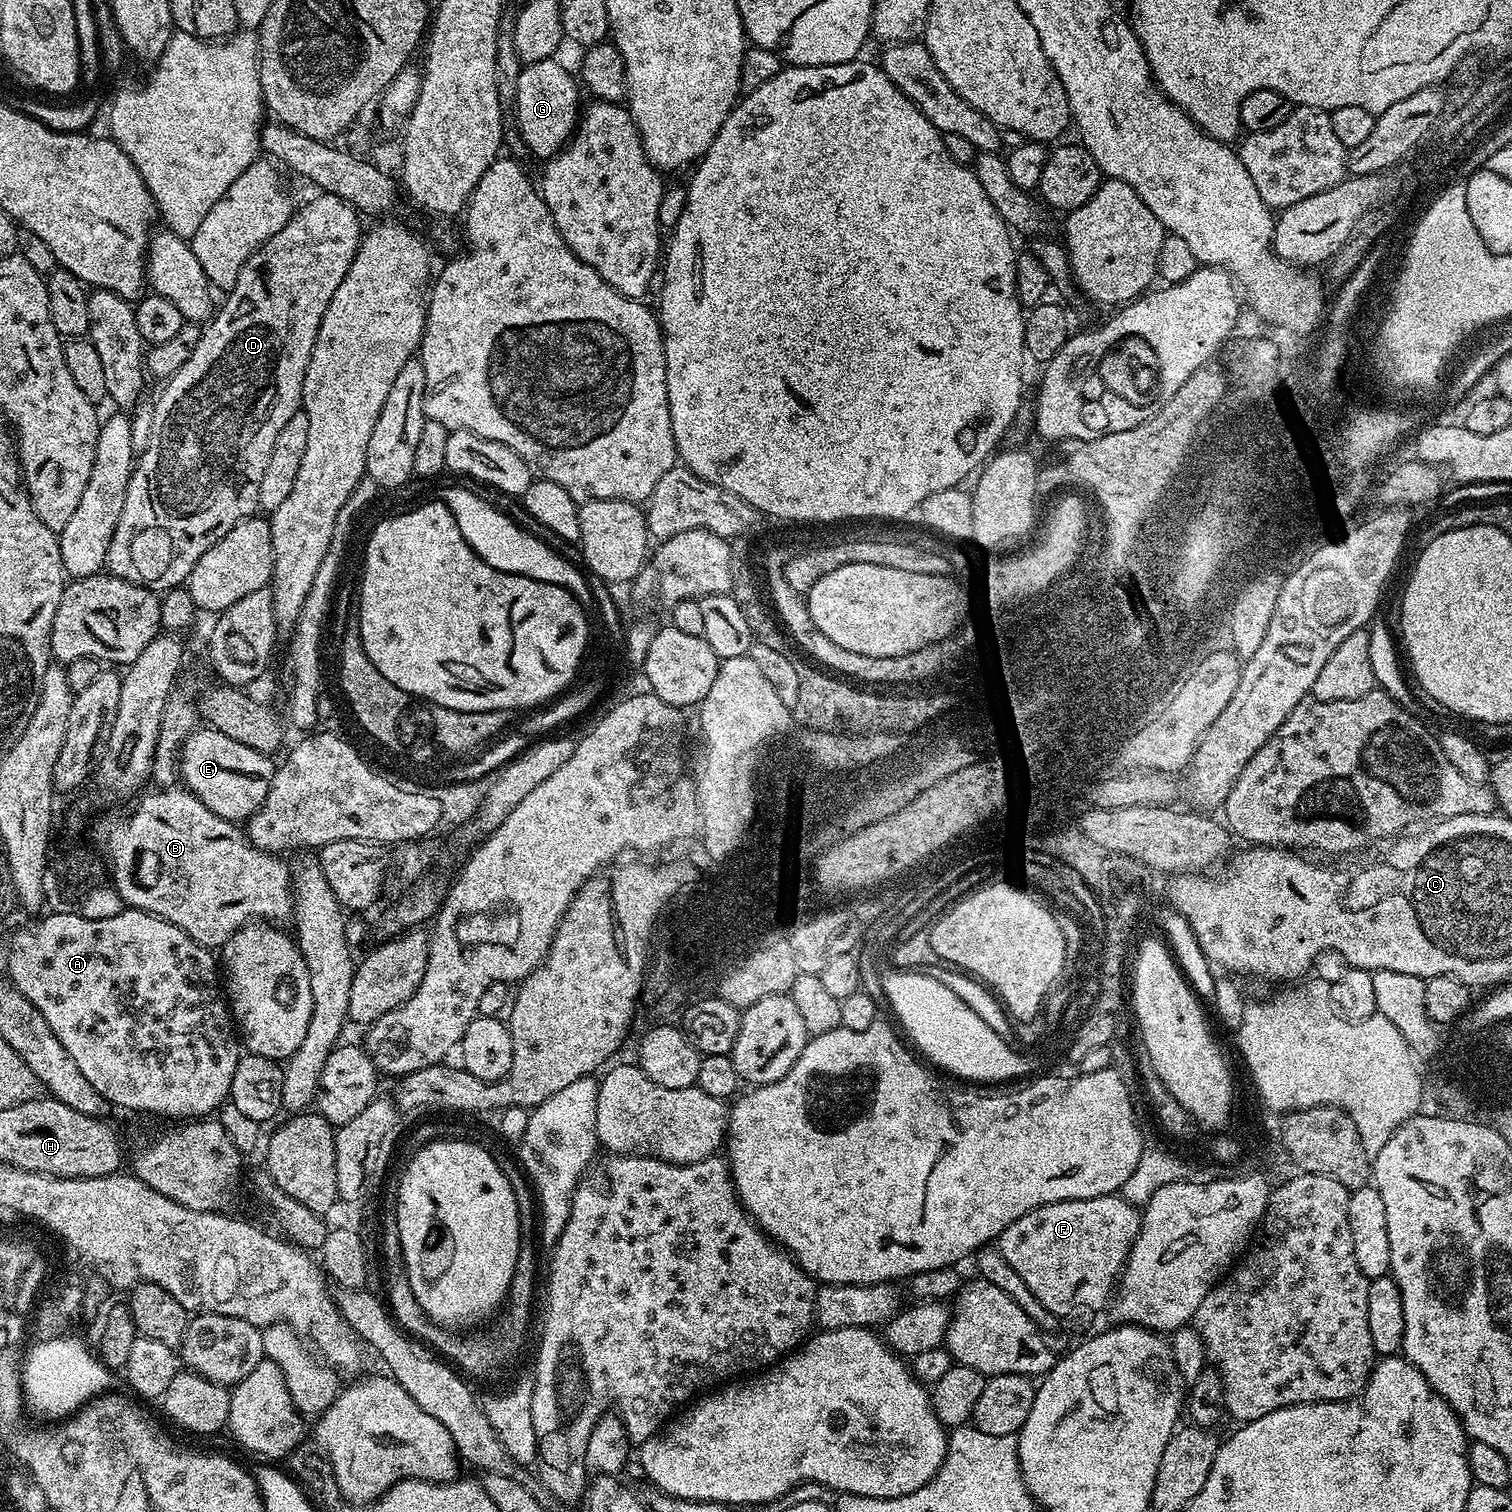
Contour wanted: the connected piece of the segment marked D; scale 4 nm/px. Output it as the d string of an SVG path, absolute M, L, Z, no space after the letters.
M329 192L316 194L316 197L314 197L309 204L304 204L301 208L299 205L299 207L293 211L290 222L286 222L286 226L282 226L282 230L278 230L278 234L274 234L274 238L270 238L266 241L266 243L248 259L246 266L242 266L242 274L238 274L238 282L234 282L231 292L223 297L224 305L222 305L221 308L219 305L218 311L213 315L210 323L201 331L200 337L198 338L198 346L194 346L194 354L190 354L190 359L181 366L178 370L178 374L168 377L166 383L161 387L165 388L161 390L160 397L154 400L154 422L150 430L150 446L146 446L146 454L142 454L135 461L132 477L126 490L126 502L122 502L122 518L118 518L118 526L114 530L110 550L108 551L106 568L111 575L134 582L138 586L148 588L157 594L163 594L167 592L169 588L179 588L187 581L190 570L194 570L194 562L198 562L198 558L202 558L202 554L206 554L206 550L210 550L210 546L214 546L214 542L218 542L218 538L226 538L226 534L230 534L230 530L234 530L234 526L238 526L238 522L242 522L247 516L253 515L253 513L260 508L258 490L262 483L262 474L266 474L266 462L270 462L270 454L274 454L274 442L278 442L278 434L281 433L282 426L286 426L286 422L290 422L290 418L294 418L294 414L301 411L302 386L306 378L306 366L310 362L310 354L314 350L314 342L316 341L316 335L320 329L322 318L326 314L326 306L330 306L330 298L334 298L334 290L338 290L338 286L342 286L342 278L346 278L346 270L350 270L350 262L354 262L354 254L360 245L362 227L360 228L359 219L361 220L361 217L358 215L356 209L353 208L351 204L346 203L342 198L338 198Z

